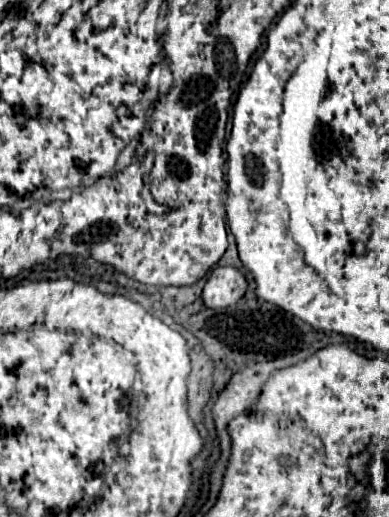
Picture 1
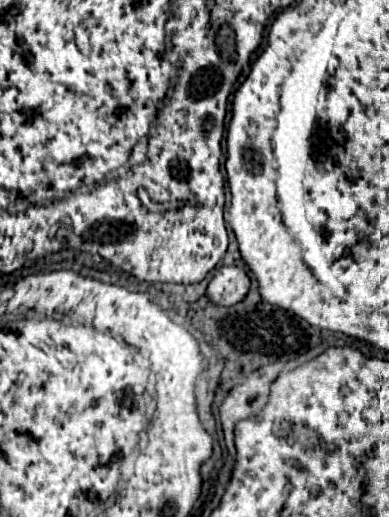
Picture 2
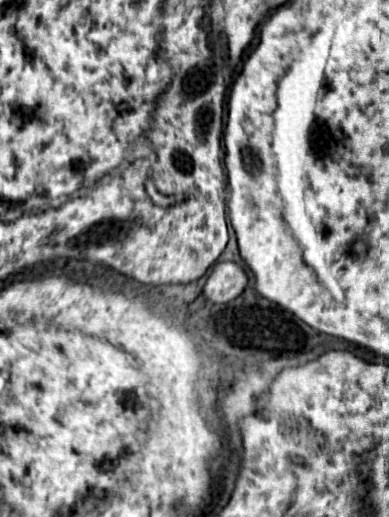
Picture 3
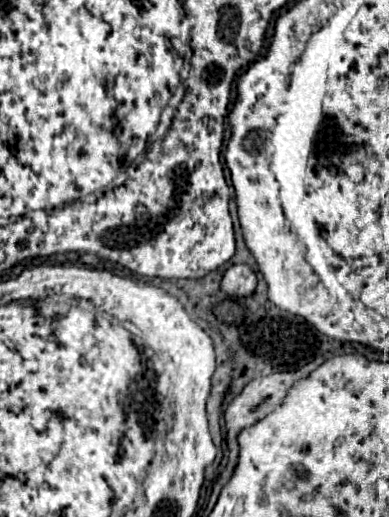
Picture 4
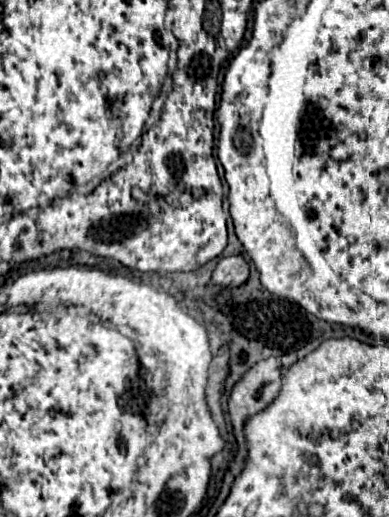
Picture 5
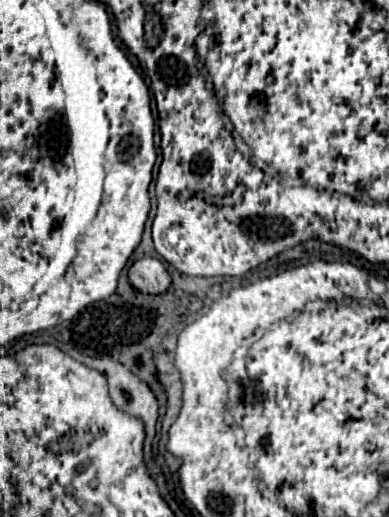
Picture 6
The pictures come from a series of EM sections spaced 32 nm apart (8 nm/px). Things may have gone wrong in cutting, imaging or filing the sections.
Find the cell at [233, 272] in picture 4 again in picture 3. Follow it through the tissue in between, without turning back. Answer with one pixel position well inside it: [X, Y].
[227, 283]

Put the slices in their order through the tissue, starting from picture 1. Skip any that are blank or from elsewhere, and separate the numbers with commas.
1, 3, 2, 6, 5, 4

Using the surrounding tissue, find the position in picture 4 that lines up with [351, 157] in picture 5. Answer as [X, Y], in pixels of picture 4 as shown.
[367, 179]

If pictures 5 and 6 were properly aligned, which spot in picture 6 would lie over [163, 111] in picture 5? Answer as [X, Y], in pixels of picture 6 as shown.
[211, 111]

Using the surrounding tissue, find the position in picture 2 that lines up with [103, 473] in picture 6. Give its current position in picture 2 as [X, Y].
[279, 476]

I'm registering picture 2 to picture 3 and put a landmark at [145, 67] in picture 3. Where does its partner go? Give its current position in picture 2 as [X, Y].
[148, 70]

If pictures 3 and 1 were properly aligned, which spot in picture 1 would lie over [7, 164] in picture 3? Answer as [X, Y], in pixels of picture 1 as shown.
[12, 157]

